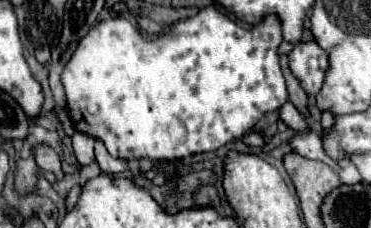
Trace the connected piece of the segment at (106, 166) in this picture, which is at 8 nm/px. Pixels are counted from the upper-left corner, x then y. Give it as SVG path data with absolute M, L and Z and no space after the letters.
M96 139L96 161L98 161L98 165L100 165L100 169L104 171L104 173L108 173L108 175L114 175L114 173L120 173L120 171L124 171L124 169L128 169L128 161L126 159L116 159L116 157L112 157L108 151L106 151L106 147L104 147L104 143L100 141L100 139Z

